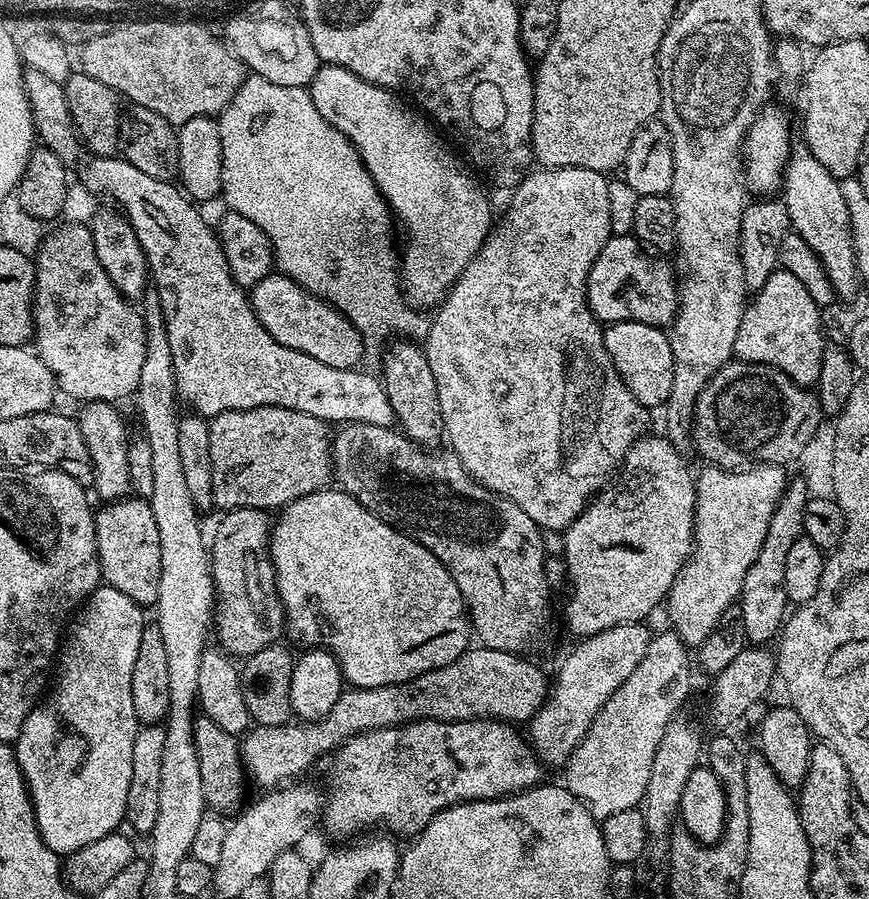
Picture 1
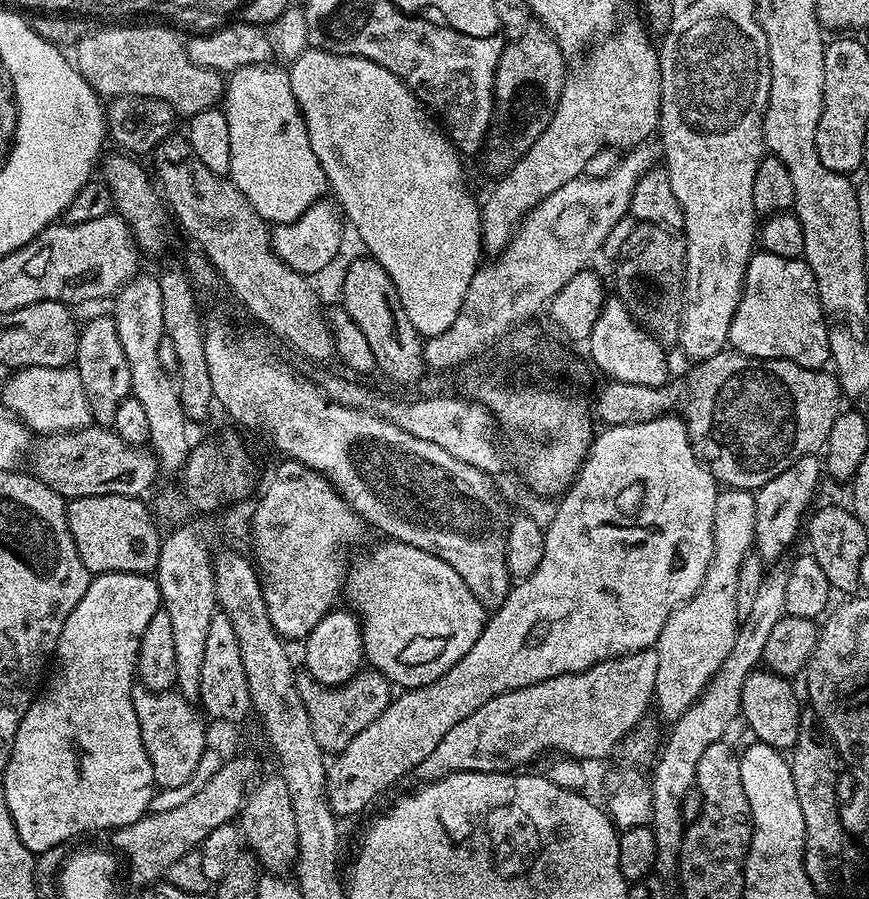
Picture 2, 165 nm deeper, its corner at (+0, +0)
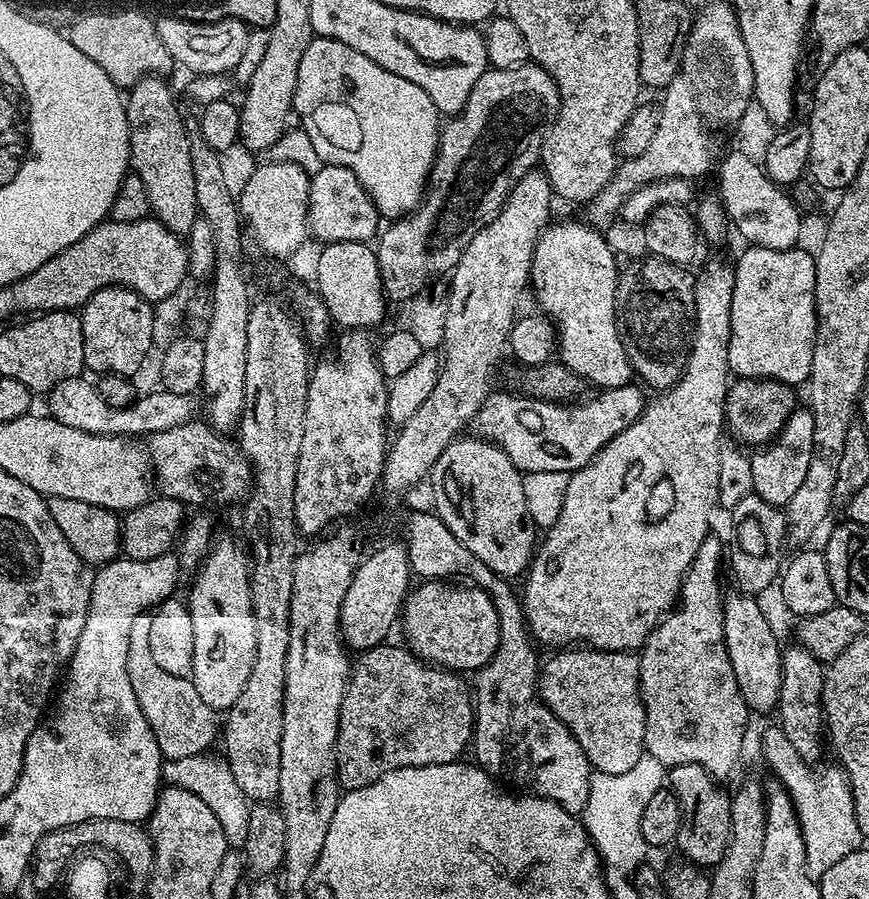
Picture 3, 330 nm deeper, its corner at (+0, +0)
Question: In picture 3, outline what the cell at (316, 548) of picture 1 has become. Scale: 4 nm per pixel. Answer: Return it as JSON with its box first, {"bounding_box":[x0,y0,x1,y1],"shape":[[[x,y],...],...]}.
{"bounding_box":[402,580,500,674],"shape":[[[440,580],[418,584],[409,591],[402,609],[402,628],[404,624],[406,644],[412,655],[457,674],[472,674],[488,664],[500,645],[498,610],[494,610],[488,595],[475,586],[451,588],[451,583]]]}

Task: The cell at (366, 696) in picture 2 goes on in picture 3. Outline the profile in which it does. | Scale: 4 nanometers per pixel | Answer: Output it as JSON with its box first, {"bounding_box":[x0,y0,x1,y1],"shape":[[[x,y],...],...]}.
{"bounding_box":[336,642,476,792],"shape":[[[392,642],[359,653],[350,668],[338,722],[336,779],[341,789],[349,792],[370,786],[370,782],[378,782],[390,770],[457,763],[463,757],[460,755],[464,747],[473,743],[476,723],[473,693],[460,680],[463,679],[457,673],[426,664],[416,659],[407,647],[395,648]]]}

